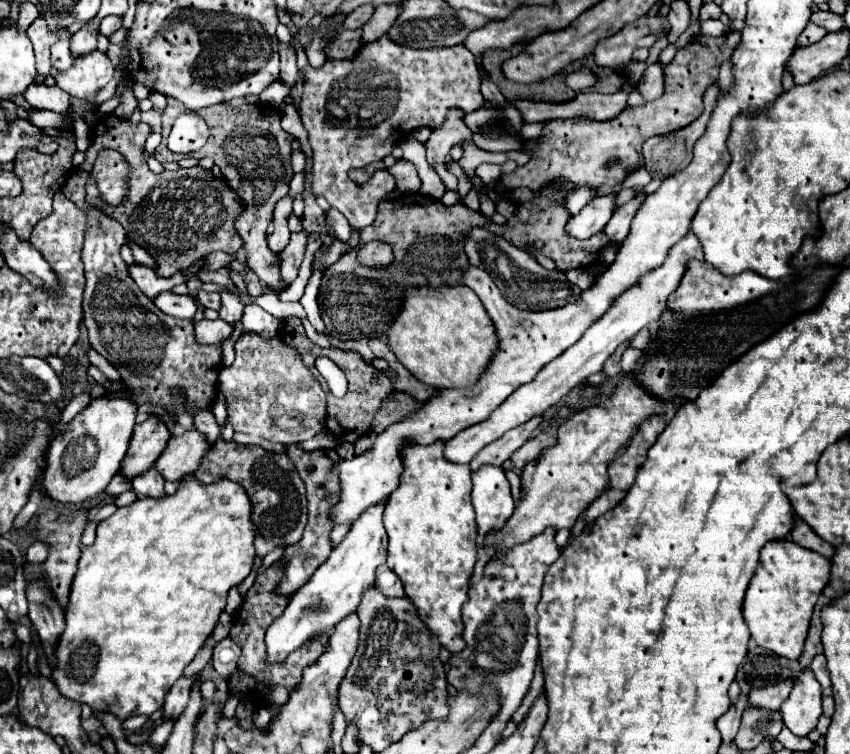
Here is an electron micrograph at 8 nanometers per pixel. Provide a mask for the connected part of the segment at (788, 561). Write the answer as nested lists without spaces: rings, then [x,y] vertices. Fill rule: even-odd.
[[[789,539],[767,543],[743,603],[743,617],[755,643],[775,655],[799,659],[813,609],[827,587],[829,577],[831,561],[815,555],[815,551],[803,551],[803,547],[797,547],[797,543],[791,543]]]

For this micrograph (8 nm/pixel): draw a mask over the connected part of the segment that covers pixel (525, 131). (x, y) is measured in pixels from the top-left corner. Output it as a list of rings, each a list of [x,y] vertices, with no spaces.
[[[546,121],[531,123],[531,124],[523,124],[518,134],[524,141],[527,141],[533,138],[538,138],[541,135],[545,124],[546,124]]]

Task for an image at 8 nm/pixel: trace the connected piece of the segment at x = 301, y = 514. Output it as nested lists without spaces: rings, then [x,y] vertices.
[[[219,437],[215,447],[203,457],[195,477],[201,483],[213,483],[219,477],[229,477],[231,481],[245,487],[253,501],[253,523],[261,523],[261,531],[255,539],[257,555],[265,555],[279,545],[293,545],[301,539],[307,523],[307,497],[303,481],[291,459],[285,453],[269,453],[259,445],[239,445],[235,441],[225,441]]]

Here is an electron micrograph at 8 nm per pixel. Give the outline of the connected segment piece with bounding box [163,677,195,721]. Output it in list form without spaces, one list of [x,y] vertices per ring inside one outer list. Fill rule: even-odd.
[[[179,677],[179,679],[175,681],[175,685],[173,685],[171,691],[167,693],[167,699],[165,699],[165,705],[163,705],[163,709],[165,709],[163,719],[165,719],[165,721],[167,721],[169,717],[171,717],[171,719],[177,719],[177,717],[185,711],[193,683],[195,683],[195,677]]]

